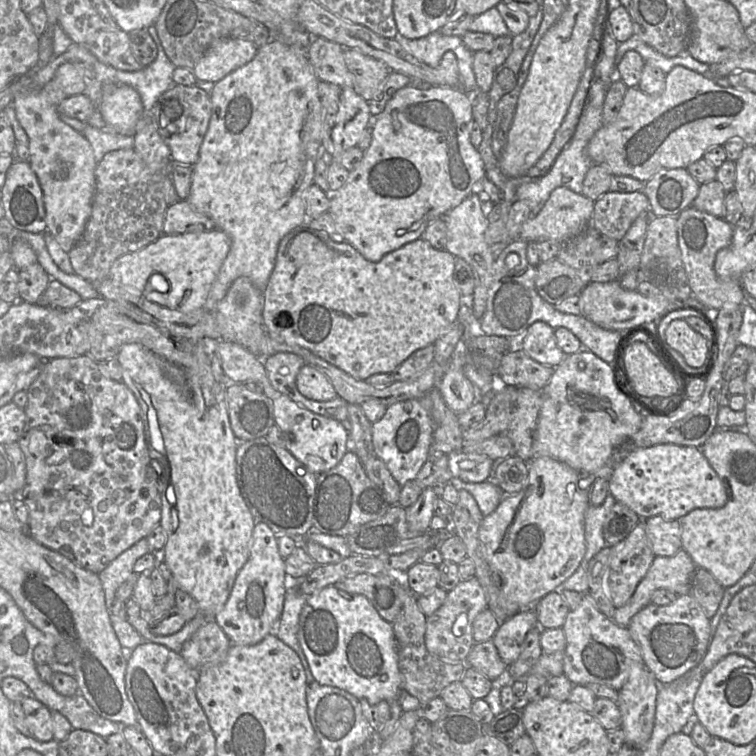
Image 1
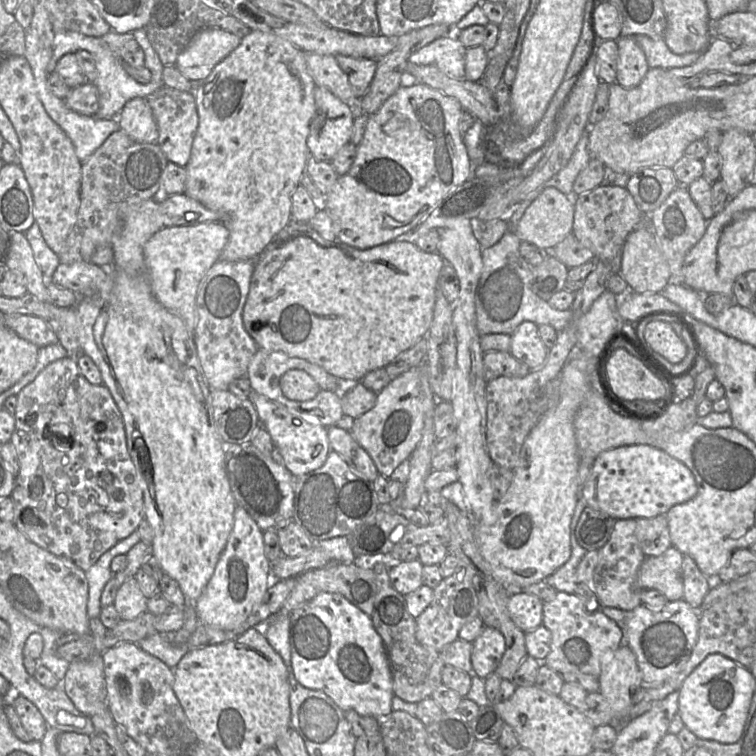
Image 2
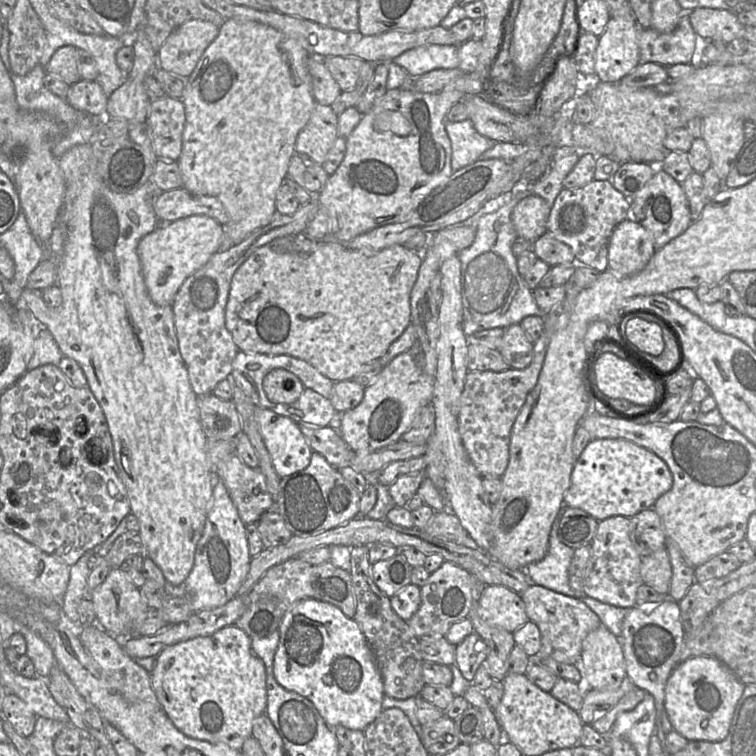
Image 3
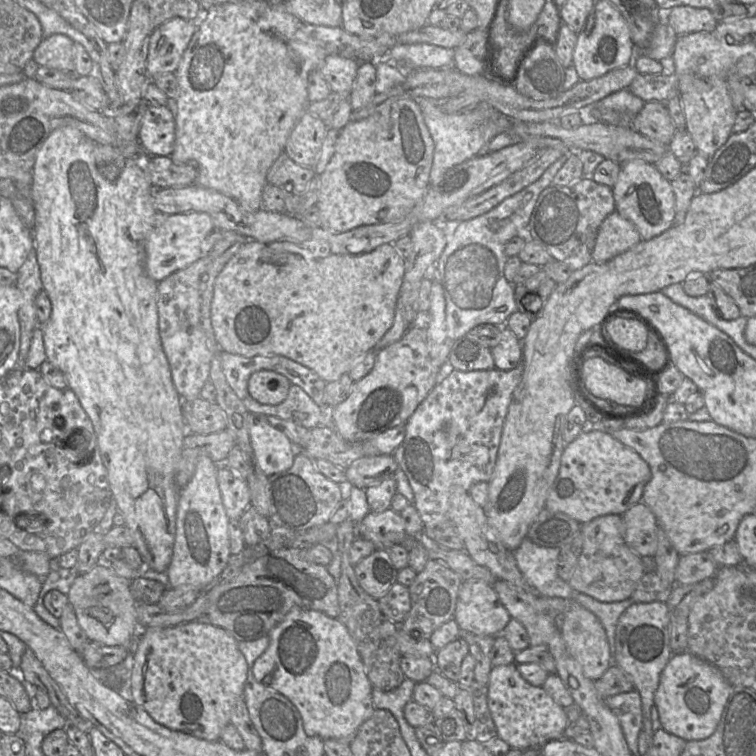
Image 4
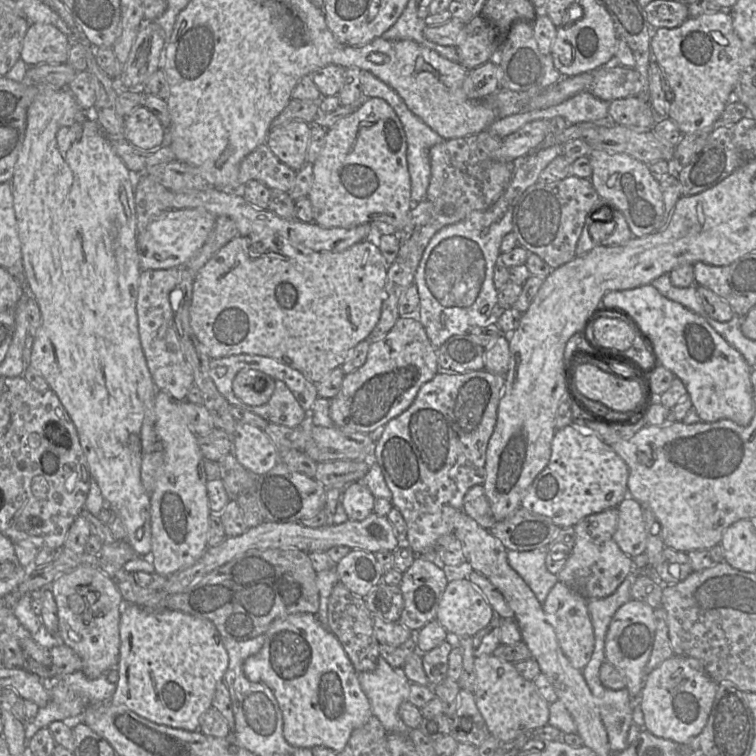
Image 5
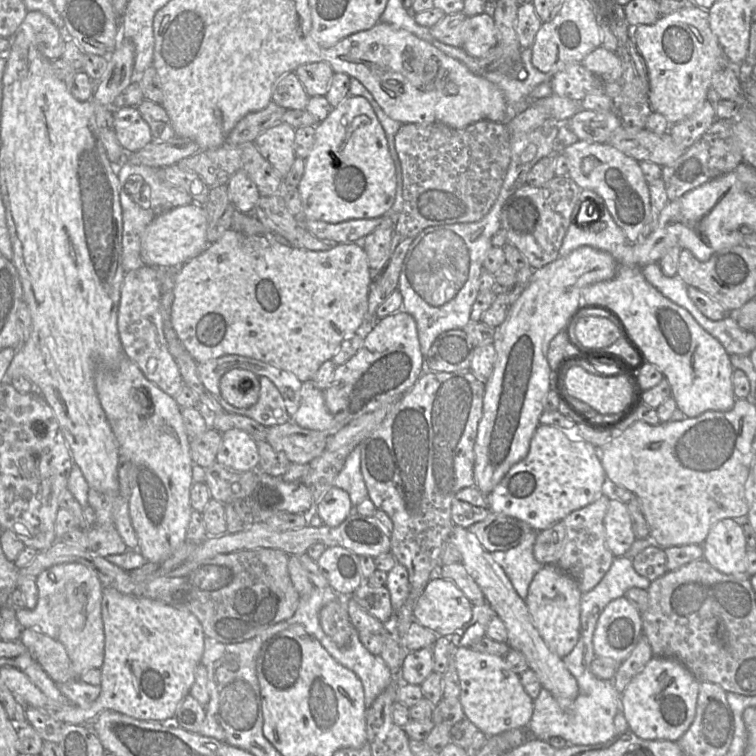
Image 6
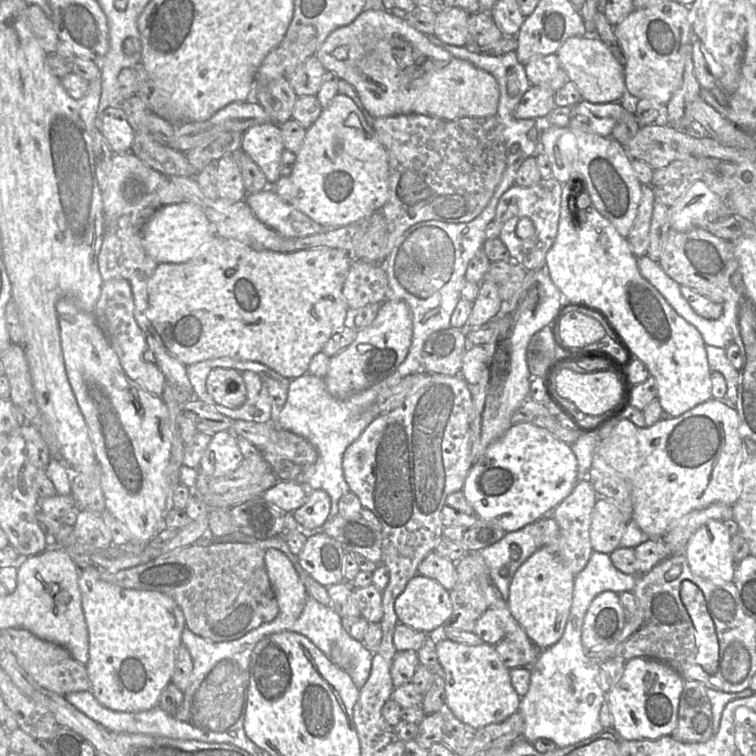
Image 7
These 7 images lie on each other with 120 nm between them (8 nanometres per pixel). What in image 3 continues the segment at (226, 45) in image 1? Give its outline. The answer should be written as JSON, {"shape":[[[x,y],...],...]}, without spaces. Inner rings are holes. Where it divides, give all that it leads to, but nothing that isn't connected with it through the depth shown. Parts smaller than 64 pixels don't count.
{"shape":[[[186,21],[170,34],[158,50],[158,67],[182,78],[189,77],[218,34],[219,27],[212,22]]]}

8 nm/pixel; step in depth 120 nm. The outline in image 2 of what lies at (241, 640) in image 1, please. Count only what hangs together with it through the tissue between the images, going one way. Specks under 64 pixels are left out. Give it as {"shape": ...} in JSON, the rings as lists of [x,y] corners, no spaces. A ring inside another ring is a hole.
{"shape":[[[240,506],[234,511],[234,525],[216,564],[214,573],[201,596],[194,602],[200,622],[212,628],[233,630],[240,626],[263,599],[267,589],[276,583],[272,579],[271,561],[264,552],[263,532],[253,518]]]}

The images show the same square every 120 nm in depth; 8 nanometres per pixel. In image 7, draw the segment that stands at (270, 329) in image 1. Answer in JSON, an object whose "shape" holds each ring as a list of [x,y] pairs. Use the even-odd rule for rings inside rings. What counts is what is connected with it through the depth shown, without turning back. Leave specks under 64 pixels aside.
{"shape":[[[214,236],[200,247],[193,258],[186,262],[158,263],[148,281],[146,317],[168,352],[186,366],[208,359],[228,357],[240,361],[259,362],[283,377],[294,379],[308,373],[312,357],[321,352],[329,338],[345,325],[349,307],[342,290],[353,258],[345,250],[330,247],[317,247],[294,252],[255,250],[238,240]]]}

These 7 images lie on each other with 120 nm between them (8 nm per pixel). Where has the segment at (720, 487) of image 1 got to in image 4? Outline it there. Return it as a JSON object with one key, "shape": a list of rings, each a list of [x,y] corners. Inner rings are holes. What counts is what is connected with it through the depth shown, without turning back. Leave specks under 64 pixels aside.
{"shape":[[[586,429],[565,446],[559,474],[548,493],[545,509],[564,513],[581,524],[608,514],[623,515],[630,507],[642,501],[644,487],[650,478],[651,469],[648,463],[636,451],[608,432]]]}

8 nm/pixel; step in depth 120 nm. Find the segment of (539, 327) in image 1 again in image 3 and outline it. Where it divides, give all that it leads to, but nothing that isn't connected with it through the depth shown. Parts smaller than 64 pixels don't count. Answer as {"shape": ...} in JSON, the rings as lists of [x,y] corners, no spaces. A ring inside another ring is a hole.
{"shape":[[[519,323],[503,329],[505,331],[499,352],[511,368],[526,368],[533,359],[534,344],[528,339]]]}

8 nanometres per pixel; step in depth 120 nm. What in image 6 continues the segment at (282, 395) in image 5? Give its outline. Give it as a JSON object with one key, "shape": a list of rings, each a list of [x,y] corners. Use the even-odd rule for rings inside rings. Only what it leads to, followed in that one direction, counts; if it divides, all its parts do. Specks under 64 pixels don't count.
{"shape":[[[259,376],[260,394],[258,401],[247,408],[232,405],[232,413],[247,416],[258,423],[270,427],[281,425],[291,420],[283,396],[266,376]]]}

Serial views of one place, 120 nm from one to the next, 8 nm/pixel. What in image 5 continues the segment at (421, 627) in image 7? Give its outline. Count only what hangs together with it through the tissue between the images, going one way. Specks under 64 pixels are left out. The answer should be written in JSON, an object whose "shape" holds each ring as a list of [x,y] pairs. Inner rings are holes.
{"shape":[[[467,578],[450,580],[442,595],[436,621],[447,632],[473,635],[485,628],[495,612],[478,588]]]}

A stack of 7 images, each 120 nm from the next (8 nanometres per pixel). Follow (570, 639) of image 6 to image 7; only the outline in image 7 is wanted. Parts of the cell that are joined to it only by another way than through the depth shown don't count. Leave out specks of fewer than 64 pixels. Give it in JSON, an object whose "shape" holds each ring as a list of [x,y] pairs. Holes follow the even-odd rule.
{"shape":[[[535,551],[514,573],[507,603],[511,614],[529,639],[540,650],[551,647],[562,637],[569,617],[575,575],[557,553]]]}

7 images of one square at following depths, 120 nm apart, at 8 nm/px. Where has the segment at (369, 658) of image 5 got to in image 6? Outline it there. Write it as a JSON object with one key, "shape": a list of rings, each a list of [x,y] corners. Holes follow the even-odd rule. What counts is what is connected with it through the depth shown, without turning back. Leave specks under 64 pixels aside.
{"shape":[[[338,596],[338,600],[329,602],[319,612],[323,631],[340,647],[348,646],[352,631],[358,631],[349,618],[347,597],[350,596]]]}

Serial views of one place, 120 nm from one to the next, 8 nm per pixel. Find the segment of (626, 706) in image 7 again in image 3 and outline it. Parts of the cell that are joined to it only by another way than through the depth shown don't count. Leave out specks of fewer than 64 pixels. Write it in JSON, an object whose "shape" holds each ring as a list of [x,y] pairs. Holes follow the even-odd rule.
{"shape":[[[696,656],[678,663],[667,680],[664,698],[673,730],[688,741],[724,740],[744,688],[734,673],[715,657]]]}

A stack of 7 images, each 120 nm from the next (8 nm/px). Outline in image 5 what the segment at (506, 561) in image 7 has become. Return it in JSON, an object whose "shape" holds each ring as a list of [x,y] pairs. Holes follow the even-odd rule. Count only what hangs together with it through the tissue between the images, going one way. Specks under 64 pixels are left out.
{"shape":[[[547,547],[531,551],[508,550],[510,566],[524,579],[540,603],[543,603],[554,585],[559,581],[546,566]]]}

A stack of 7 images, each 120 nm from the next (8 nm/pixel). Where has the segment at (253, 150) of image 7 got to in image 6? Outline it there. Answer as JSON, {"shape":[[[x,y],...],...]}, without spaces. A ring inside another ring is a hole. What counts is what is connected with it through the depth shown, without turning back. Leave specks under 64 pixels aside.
{"shape":[[[280,122],[260,133],[253,141],[283,179],[296,158],[295,130],[293,126]]]}

